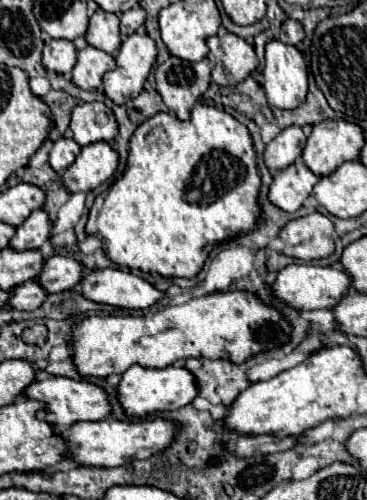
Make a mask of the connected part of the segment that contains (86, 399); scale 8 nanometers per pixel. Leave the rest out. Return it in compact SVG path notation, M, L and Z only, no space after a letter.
M40 370L37 373L35 383L31 383L25 389L25 395L29 399L37 399L47 403L47 409L43 411L45 421L55 425L55 427L69 427L71 423L79 423L79 421L101 421L103 417L111 415L111 401L109 395L103 387L85 381L85 379L67 379L67 377L55 376Z

